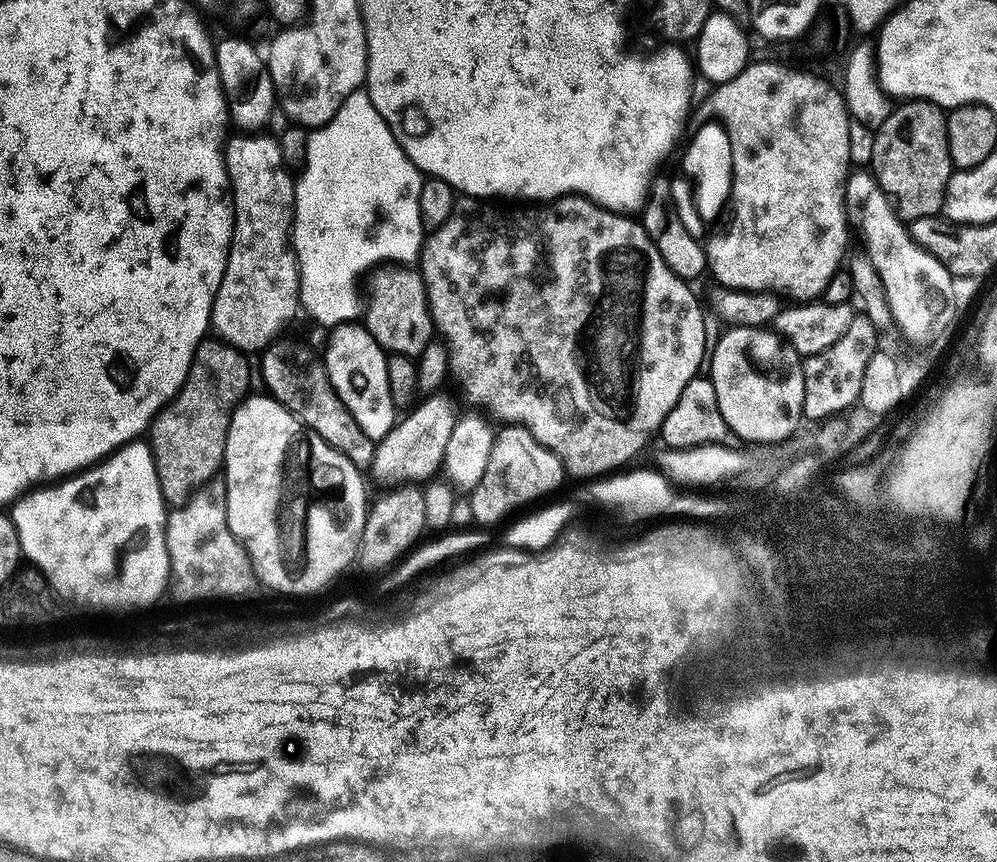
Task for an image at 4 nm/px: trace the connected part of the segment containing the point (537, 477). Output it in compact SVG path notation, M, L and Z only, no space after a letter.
M515 426L501 427L492 437L482 482L478 482L470 494L473 521L480 526L496 524L507 512L554 491L563 480L566 480L566 473L560 459L539 444L528 430Z

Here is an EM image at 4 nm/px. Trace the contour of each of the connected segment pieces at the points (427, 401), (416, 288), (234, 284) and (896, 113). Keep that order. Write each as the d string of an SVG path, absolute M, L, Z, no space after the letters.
M444 394L429 395L418 404L411 409L413 412L409 416L401 415L390 434L378 441L370 465L374 483L388 484L384 486L416 486L431 481L435 477L432 475L441 471L446 441L450 438L450 430L454 430L458 412L452 409L451 402Z
M388 262L371 269L368 278L368 296L366 292L366 303L362 308L365 330L385 353L419 357L420 352L434 340L432 315L428 313L424 280L419 271L412 266Z
M236 134L225 143L224 146L224 165L228 171L228 182L232 193L232 217L234 218L234 230L232 231L232 241L230 242L230 250L226 258L226 274L222 274L222 286L218 286L218 294L214 298L214 306L212 307L212 323L211 331L215 333L219 339L225 344L233 344L235 348L239 348L245 354L259 353L268 347L277 339L276 336L292 319L296 316L296 308L301 307L300 303L300 269L296 263L296 252L292 248L292 221L296 210L296 185L294 176L290 168L284 164L282 150L280 149L280 141L276 138L264 136L268 134Z
M905 99L897 103L886 122L882 122L882 126L875 129L870 172L876 178L876 185L892 201L896 215L905 222L941 215L948 179L954 171L946 142L947 121L945 109L939 108L937 104L932 104L928 100Z

